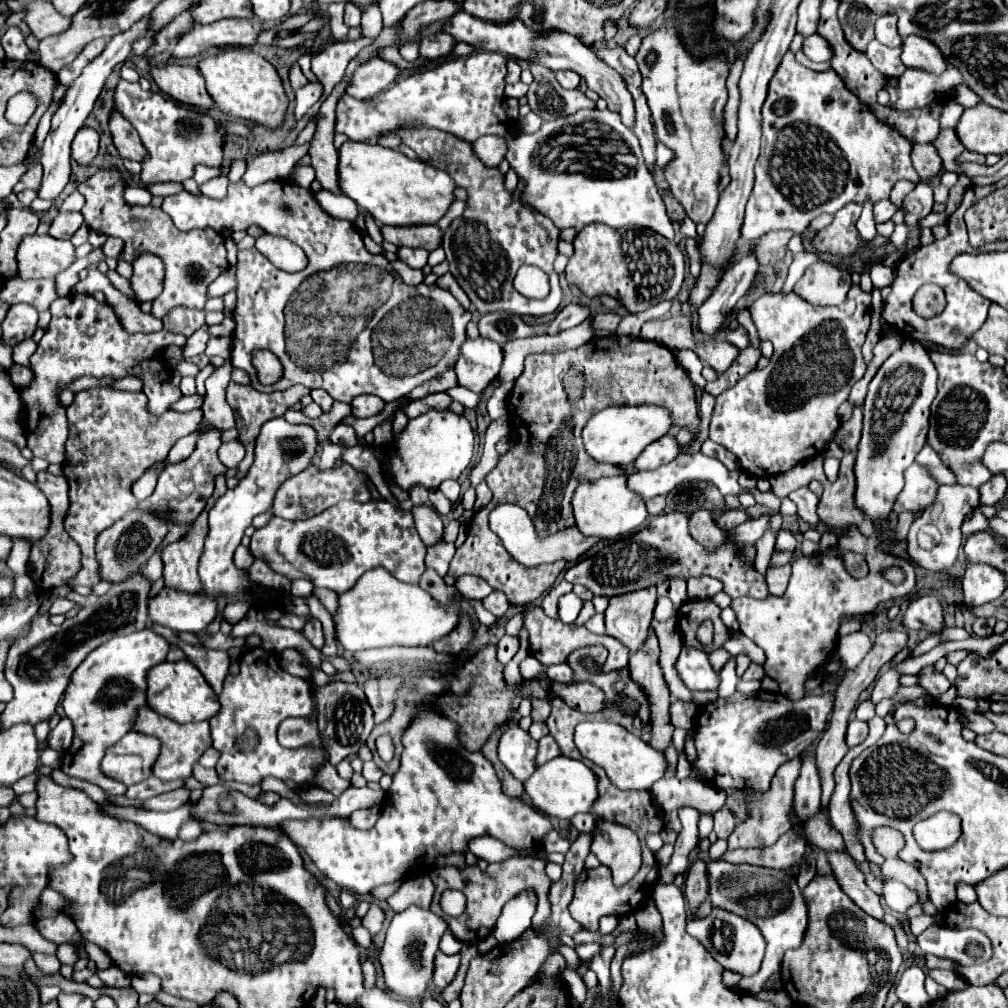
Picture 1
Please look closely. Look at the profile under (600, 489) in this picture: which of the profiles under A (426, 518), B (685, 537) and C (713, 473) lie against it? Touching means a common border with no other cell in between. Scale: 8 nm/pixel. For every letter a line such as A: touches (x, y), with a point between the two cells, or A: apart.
A: apart
B: touches (635, 531)
C: touches (632, 490)

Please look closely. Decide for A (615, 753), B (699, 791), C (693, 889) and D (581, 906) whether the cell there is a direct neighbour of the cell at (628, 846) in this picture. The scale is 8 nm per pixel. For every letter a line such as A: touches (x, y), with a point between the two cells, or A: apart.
A: apart
B: apart
C: apart
D: touches (635, 873)

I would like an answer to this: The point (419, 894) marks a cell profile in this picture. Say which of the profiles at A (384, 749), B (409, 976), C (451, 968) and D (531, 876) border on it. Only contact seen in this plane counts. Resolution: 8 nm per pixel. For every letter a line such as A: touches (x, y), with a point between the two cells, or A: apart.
A: apart
B: touches (412, 906)
C: apart
D: touches (433, 886)

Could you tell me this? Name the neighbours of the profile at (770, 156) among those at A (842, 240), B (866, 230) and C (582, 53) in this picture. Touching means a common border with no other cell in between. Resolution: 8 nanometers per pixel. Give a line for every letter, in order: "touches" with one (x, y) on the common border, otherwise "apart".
A: touches (848, 203)
B: touches (869, 202)
C: apart

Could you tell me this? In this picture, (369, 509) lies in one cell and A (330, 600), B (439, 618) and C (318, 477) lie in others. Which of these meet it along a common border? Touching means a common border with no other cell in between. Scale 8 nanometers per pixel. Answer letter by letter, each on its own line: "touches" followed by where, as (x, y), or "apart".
A: touches (326, 588)
B: touches (384, 569)
C: touches (321, 511)

